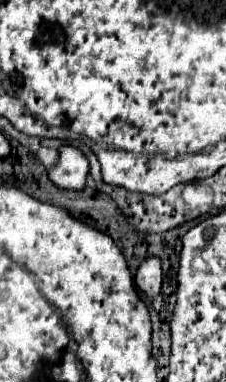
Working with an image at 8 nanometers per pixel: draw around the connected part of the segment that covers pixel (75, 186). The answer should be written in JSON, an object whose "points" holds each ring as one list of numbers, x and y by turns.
{"points":[[61,145,57,163,49,169,49,179,61,189,81,191,89,173,87,157,73,145]]}

